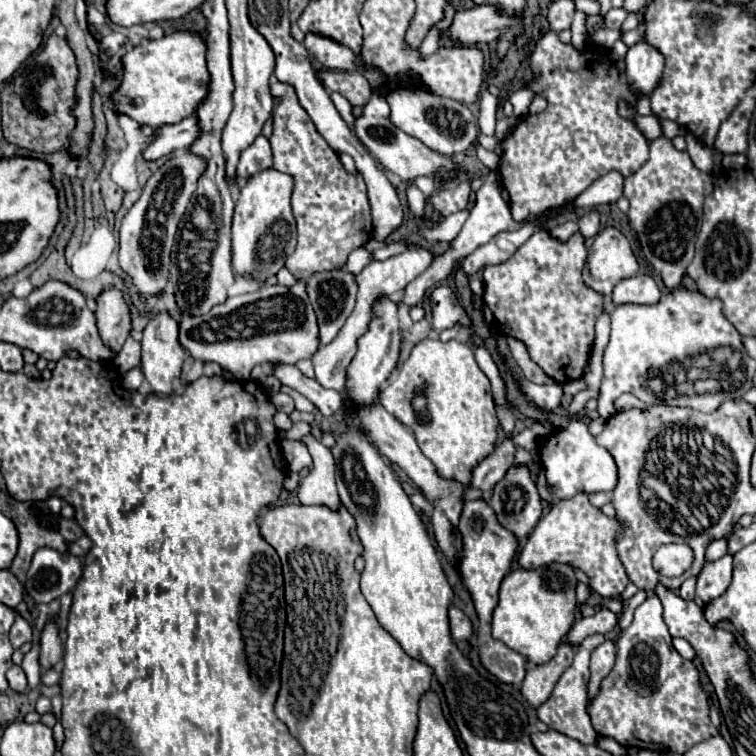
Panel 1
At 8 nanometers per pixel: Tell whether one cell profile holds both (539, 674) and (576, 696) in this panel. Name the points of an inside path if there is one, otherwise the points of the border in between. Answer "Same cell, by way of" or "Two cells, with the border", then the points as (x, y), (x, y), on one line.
Two cells, with the border (537, 709), (550, 698), (556, 683), (564, 674), (564, 671), (572, 664), (576, 647)

